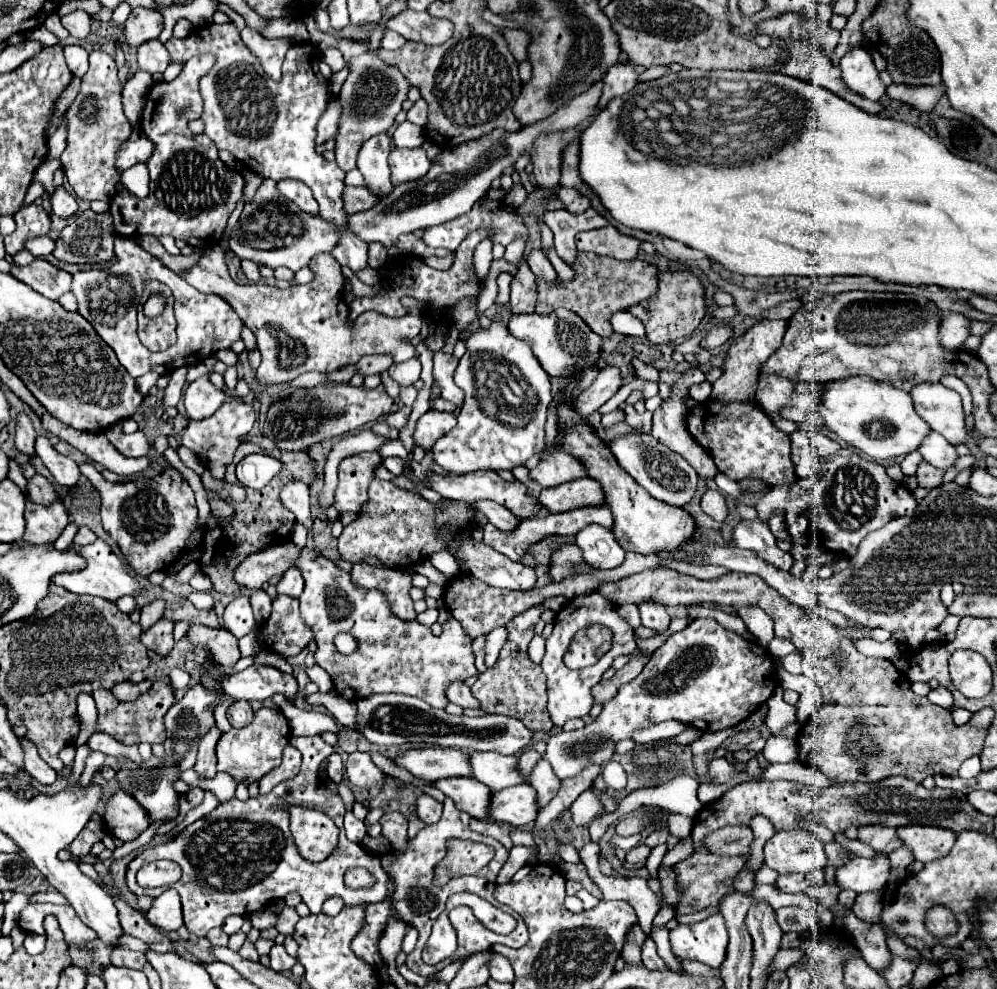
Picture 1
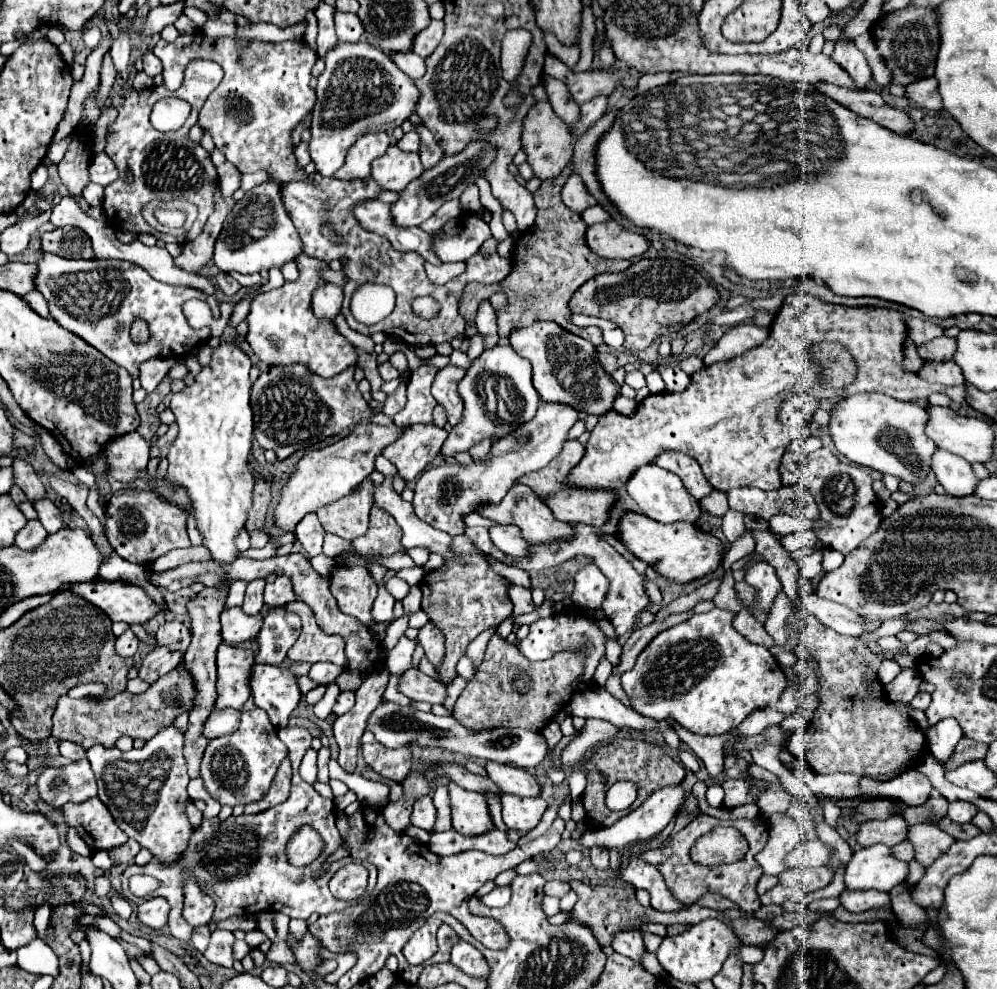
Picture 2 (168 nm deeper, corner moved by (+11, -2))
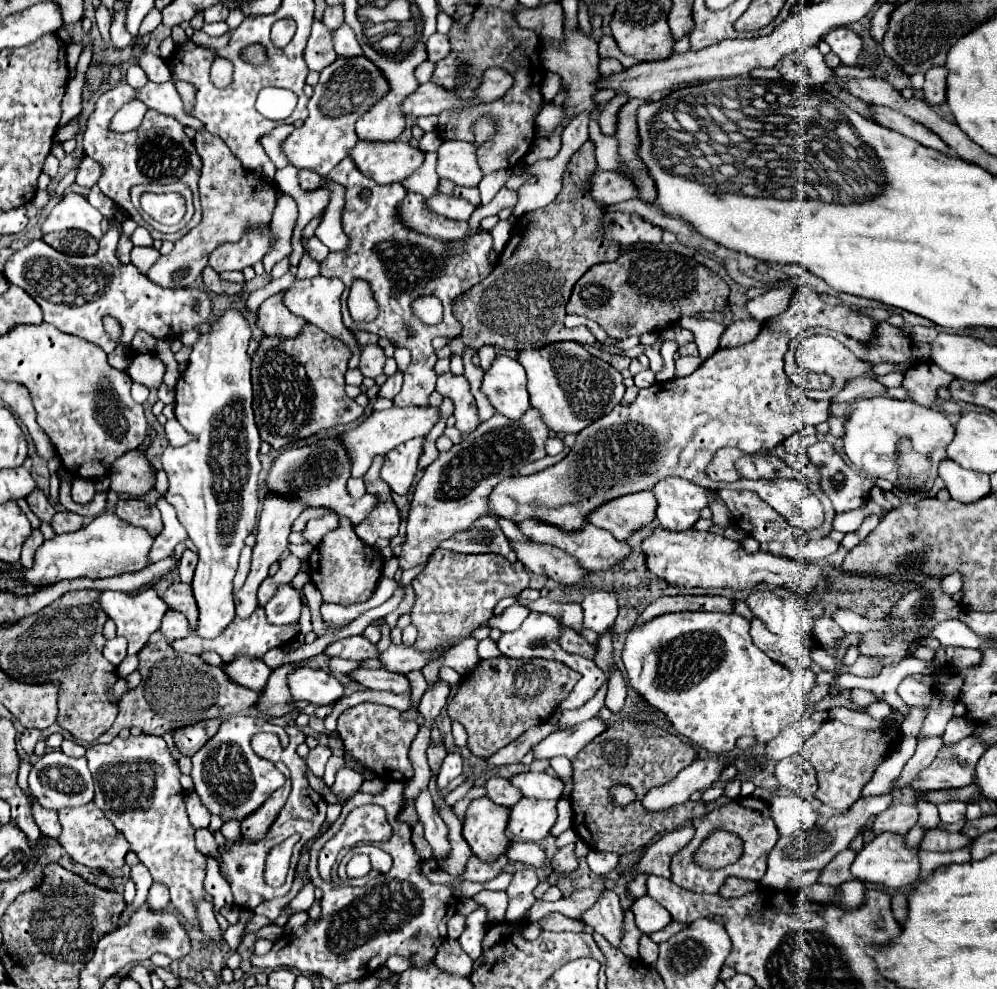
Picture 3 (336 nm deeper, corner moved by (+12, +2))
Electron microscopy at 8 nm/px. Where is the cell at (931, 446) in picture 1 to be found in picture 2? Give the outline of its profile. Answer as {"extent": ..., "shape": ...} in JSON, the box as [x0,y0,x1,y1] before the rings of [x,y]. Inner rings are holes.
{"extent":[931,449,979,497],"shape":[[[937,449],[937,453],[933,455],[931,469],[937,475],[937,481],[945,487],[945,491],[949,495],[967,497],[967,495],[975,493],[979,479],[965,459],[957,457],[945,449]]]}

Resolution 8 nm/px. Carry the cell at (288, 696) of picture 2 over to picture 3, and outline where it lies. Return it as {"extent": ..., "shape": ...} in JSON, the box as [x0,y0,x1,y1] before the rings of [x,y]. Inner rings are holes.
{"extent":[288,667,344,705],"shape":[[[298,667],[288,673],[288,689],[292,701],[310,701],[316,705],[328,705],[344,695],[342,683],[322,669]]]}

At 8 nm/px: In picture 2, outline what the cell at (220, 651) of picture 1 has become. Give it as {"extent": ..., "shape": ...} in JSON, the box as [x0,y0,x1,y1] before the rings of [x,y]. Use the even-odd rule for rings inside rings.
{"extent":[215,643,253,709],"shape":[[[221,643],[217,651],[217,703],[215,709],[241,709],[251,697],[249,679],[253,669],[253,651]]]}

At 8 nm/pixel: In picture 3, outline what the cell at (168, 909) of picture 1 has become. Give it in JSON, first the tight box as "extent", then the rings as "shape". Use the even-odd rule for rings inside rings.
{"extent":[148,883,170,911],"shape":[[[154,883],[150,887],[150,893],[148,893],[148,907],[152,911],[164,911],[166,905],[170,903],[170,895],[168,895],[168,887],[164,887],[162,883]]]}

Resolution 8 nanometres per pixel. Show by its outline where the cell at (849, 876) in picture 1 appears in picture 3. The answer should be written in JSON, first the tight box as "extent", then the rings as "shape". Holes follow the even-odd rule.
{"extent":[850,833,918,889],"shape":[[[880,833],[876,839],[872,839],[854,859],[852,867],[850,867],[852,875],[864,883],[876,883],[876,885],[884,885],[890,889],[900,889],[904,885],[910,885],[918,879],[918,857],[916,851],[908,849],[904,845],[904,837],[896,835],[896,833]]]}

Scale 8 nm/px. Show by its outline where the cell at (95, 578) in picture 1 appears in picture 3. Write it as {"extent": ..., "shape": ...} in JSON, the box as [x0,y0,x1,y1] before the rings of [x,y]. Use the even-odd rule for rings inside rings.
{"extent":[98,589,168,655],"shape":[[[144,589],[136,595],[120,593],[120,591],[102,591],[98,601],[106,611],[106,615],[116,623],[118,635],[128,639],[128,655],[136,655],[146,645],[150,633],[154,633],[160,627],[160,621],[168,611],[168,605],[164,605],[164,601],[158,597],[154,589]]]}

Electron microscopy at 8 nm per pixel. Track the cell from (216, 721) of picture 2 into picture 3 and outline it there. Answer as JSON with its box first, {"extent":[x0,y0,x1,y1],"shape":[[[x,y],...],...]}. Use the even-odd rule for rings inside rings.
{"extent":[174,717,222,755],"shape":[[[216,717],[216,719],[208,719],[208,721],[198,721],[196,725],[186,725],[184,729],[176,729],[174,731],[176,747],[184,755],[194,755],[196,749],[200,749],[218,731],[220,723],[222,723],[222,719]]]}

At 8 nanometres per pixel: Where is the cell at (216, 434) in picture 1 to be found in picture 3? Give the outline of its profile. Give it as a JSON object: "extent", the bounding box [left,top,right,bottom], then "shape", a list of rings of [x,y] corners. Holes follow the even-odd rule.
{"extent":[162,311,260,637],"shape":[[[226,311],[208,335],[202,335],[194,345],[186,371],[176,383],[176,419],[192,435],[192,441],[184,447],[168,447],[162,453],[162,467],[168,475],[168,491],[164,499],[176,509],[180,523],[188,531],[188,537],[198,549],[198,565],[192,581],[194,597],[200,611],[196,635],[216,637],[234,617],[232,579],[238,569],[238,557],[244,547],[244,539],[256,527],[258,511],[258,475],[260,475],[260,433],[252,411],[252,383],[250,383],[250,357],[246,353],[250,343],[250,325],[238,311]]]}

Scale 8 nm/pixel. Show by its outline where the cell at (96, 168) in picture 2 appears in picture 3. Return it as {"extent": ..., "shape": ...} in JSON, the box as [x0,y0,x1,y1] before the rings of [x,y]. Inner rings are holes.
{"extent":[76,157,100,187],"shape":[[[84,157],[80,163],[80,171],[76,175],[76,183],[80,187],[94,187],[100,179],[100,165],[96,165],[96,161],[92,161],[90,157]]]}

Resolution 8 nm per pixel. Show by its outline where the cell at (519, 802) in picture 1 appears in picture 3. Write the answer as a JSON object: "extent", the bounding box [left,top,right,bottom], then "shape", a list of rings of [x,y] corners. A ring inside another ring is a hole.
{"extent":[508,797,556,841],"shape":[[[522,797],[512,809],[508,831],[520,841],[542,841],[556,821],[556,801]]]}

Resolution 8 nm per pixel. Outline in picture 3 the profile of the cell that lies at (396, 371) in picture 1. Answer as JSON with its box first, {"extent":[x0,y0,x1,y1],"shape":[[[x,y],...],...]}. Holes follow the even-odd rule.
{"extent":[360,347,386,379],"shape":[[[362,347],[362,359],[360,359],[360,371],[364,377],[376,379],[380,375],[384,375],[384,363],[386,363],[386,355],[380,347]]]}

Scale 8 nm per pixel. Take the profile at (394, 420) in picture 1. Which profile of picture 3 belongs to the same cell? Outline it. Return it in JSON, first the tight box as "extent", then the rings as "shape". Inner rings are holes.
{"extent":[380,369,402,399],"shape":[[[398,369],[398,373],[392,375],[392,377],[388,377],[386,383],[382,385],[380,397],[384,397],[384,399],[394,399],[396,393],[400,393],[400,385],[402,385],[402,373],[400,373],[400,369]]]}

